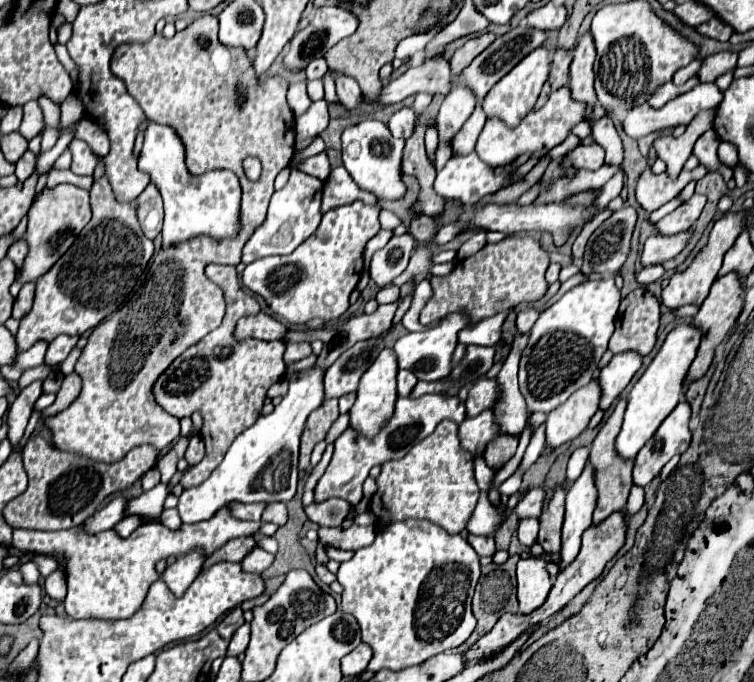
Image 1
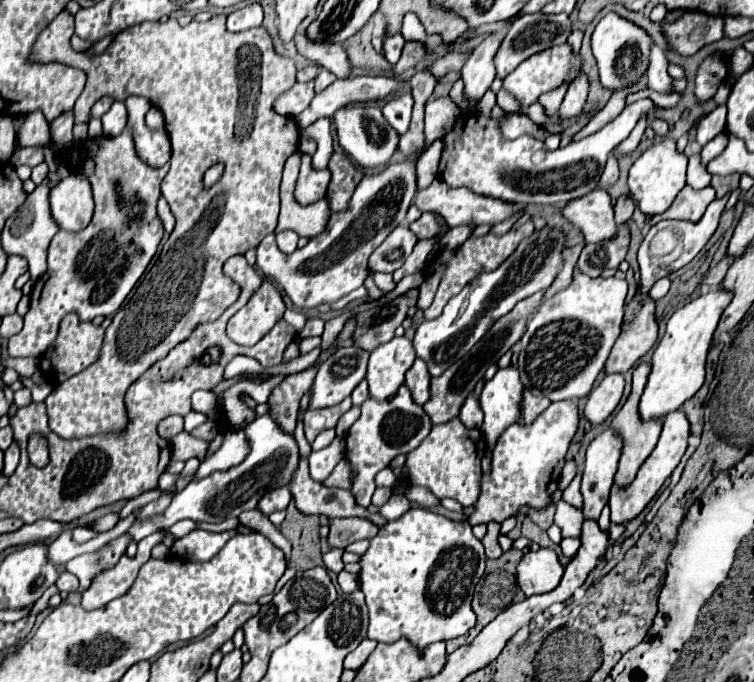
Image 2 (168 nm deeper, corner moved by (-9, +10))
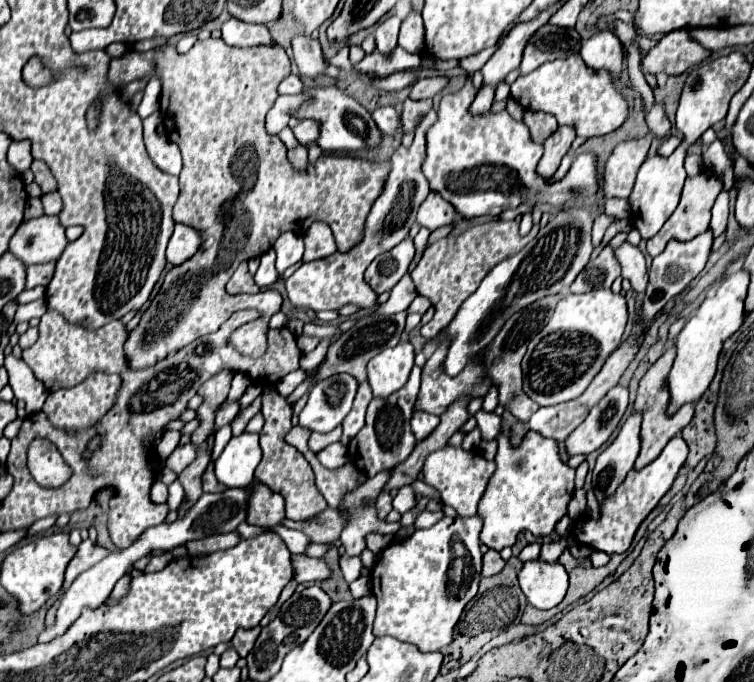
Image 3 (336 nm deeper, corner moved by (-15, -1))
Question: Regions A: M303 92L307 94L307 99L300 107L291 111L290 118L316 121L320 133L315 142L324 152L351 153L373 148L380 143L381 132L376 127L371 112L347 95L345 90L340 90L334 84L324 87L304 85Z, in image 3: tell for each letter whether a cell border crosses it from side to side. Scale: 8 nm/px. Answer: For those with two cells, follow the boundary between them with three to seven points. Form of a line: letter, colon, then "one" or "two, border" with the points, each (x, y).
A: one

